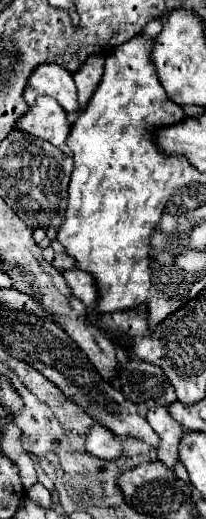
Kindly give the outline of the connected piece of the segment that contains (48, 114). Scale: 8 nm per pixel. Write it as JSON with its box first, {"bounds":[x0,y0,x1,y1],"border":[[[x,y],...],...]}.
{"bounds":[16,98,70,156],"border":[[[38,98],[34,106],[16,122],[16,128],[34,134],[42,140],[48,140],[56,148],[60,148],[66,156],[70,156],[70,148],[66,146],[66,136],[70,130],[70,122],[62,106],[54,102],[54,98]]]}

